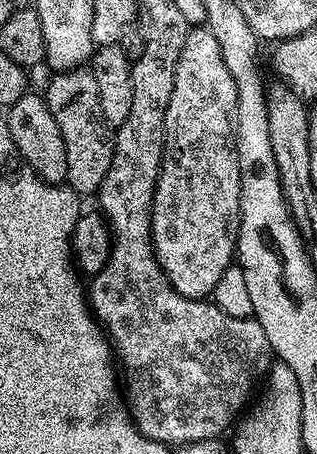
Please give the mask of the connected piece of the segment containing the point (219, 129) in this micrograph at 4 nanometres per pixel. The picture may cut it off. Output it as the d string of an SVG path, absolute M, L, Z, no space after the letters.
M192 25L187 31L185 48L181 48L181 56L177 56L173 96L169 96L169 108L165 108L163 166L159 169L151 205L151 243L155 245L155 259L172 288L186 298L210 299L217 280L221 280L225 268L232 266L237 258L241 172L235 151L236 112L237 84L233 84L233 76L229 68L225 68L221 44L217 44L206 25Z

